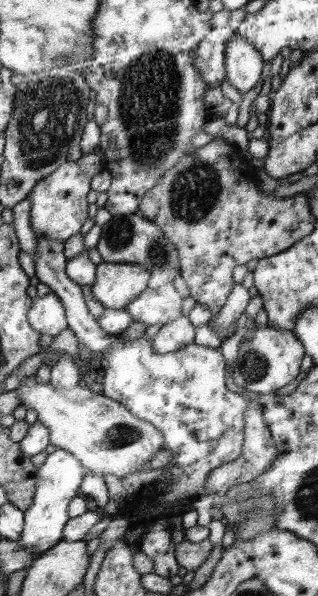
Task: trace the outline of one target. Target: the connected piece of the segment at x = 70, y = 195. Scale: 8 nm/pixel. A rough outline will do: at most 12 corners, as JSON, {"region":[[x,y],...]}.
{"region":[[97,146],[28,193],[31,228],[65,242],[87,219],[91,179],[107,165]]}

